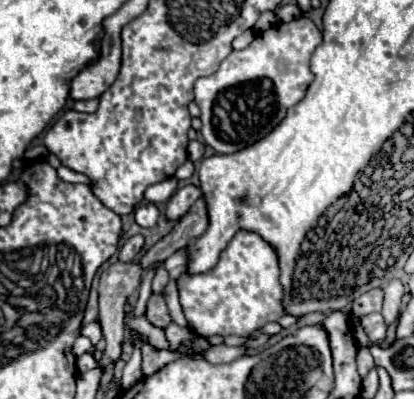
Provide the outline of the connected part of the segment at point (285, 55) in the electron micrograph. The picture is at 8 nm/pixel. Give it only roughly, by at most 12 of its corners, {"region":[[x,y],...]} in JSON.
{"region":[[300,16],[194,84],[202,138],[238,152],[298,104],[322,44]]}

